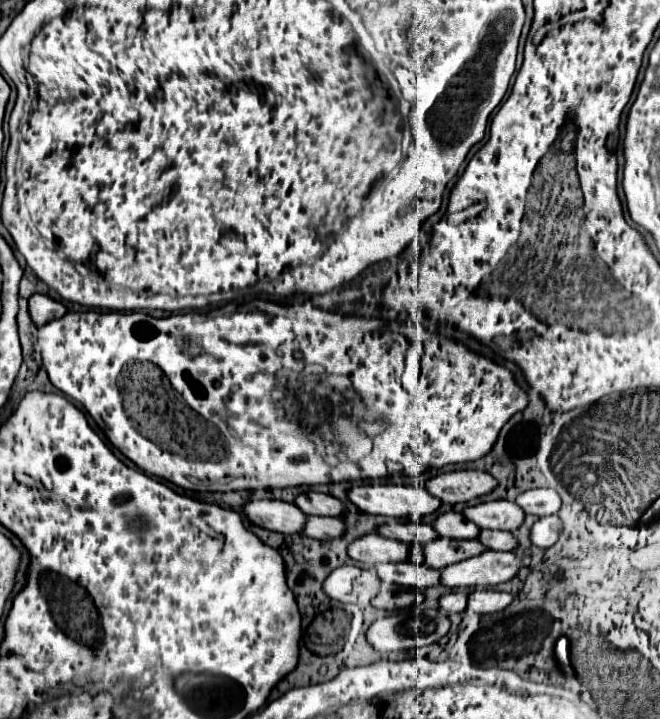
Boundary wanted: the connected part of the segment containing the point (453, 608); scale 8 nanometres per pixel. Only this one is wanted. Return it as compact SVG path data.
M455 592L455 594L441 596L441 598L439 598L439 606L441 606L445 612L449 612L449 614L453 614L453 612L463 612L465 606L467 606L467 594Z

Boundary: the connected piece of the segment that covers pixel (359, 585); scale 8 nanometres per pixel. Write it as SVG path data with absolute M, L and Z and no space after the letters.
M341 566L329 574L323 590L329 598L343 604L363 604L373 600L379 592L381 580L373 570L361 570L357 566Z

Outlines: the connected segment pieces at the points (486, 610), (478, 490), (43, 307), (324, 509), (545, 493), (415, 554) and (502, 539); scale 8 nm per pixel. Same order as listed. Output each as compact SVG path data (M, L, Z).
M475 590L469 594L469 610L477 614L493 614L505 610L513 602L513 594L497 590Z
M461 470L461 472L445 472L425 482L425 488L447 504L471 502L479 496L493 492L497 486L495 478L487 472L479 470Z
M33 294L29 298L29 312L31 312L31 318L37 326L43 326L45 322L49 320L55 320L55 318L61 318L67 310L61 302L53 300L51 296L45 296L45 294Z
M309 492L297 496L295 504L309 516L333 516L337 518L343 514L343 502L339 498L333 498L329 494L319 494L319 492Z
M549 488L527 490L515 502L525 510L525 514L535 514L535 516L549 516L561 508L559 494Z
M369 534L355 540L349 546L349 556L371 568L383 562L405 562L405 560L423 564L423 546L417 542L409 546L399 540L383 538L379 534Z
M481 530L479 540L489 546L491 550L505 550L505 552L513 552L517 548L517 540L511 532L503 532L503 530Z

